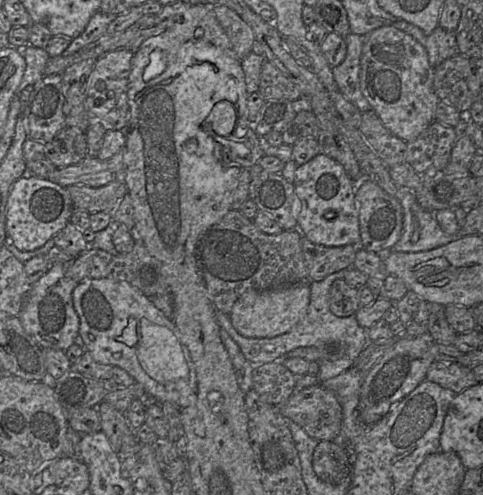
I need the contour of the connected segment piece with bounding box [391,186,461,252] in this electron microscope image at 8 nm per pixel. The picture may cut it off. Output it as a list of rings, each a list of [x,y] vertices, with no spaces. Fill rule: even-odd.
[[[397,186],[396,198],[403,210],[403,228],[399,240],[391,250],[398,252],[422,252],[446,245],[461,238],[448,235],[439,226],[433,212],[425,210],[417,202],[415,192]]]

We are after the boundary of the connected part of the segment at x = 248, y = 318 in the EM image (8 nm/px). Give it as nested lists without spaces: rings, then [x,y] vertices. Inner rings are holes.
[[[311,281],[273,289],[248,289],[233,304],[228,315],[235,330],[247,338],[272,338],[289,331],[305,315],[310,301]]]

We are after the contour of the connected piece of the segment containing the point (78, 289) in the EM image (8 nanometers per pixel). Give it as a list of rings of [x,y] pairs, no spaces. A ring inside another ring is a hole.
[[[110,278],[83,279],[73,290],[72,302],[79,317],[78,334],[84,342],[86,351],[95,361],[124,369],[144,387],[146,392],[153,395],[157,402],[170,402],[183,408],[195,401],[197,379],[190,352],[186,346],[181,344],[173,321],[158,310],[139,289],[127,282]],[[130,317],[137,320],[138,342],[133,347],[117,340]]]

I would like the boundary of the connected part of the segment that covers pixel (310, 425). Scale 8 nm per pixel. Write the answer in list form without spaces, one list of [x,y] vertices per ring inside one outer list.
[[[316,384],[294,391],[280,405],[275,405],[287,420],[297,423],[311,438],[335,440],[342,427],[342,407],[334,392]]]

